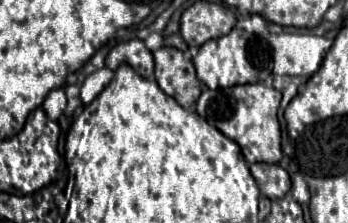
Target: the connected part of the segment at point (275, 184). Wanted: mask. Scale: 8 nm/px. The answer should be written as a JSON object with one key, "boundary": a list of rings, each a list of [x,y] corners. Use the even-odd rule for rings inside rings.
{"boundary":[[[253,163],[251,165],[251,175],[255,177],[261,193],[265,197],[269,197],[269,199],[281,199],[291,189],[289,173],[283,167],[279,167],[279,165]]]}

